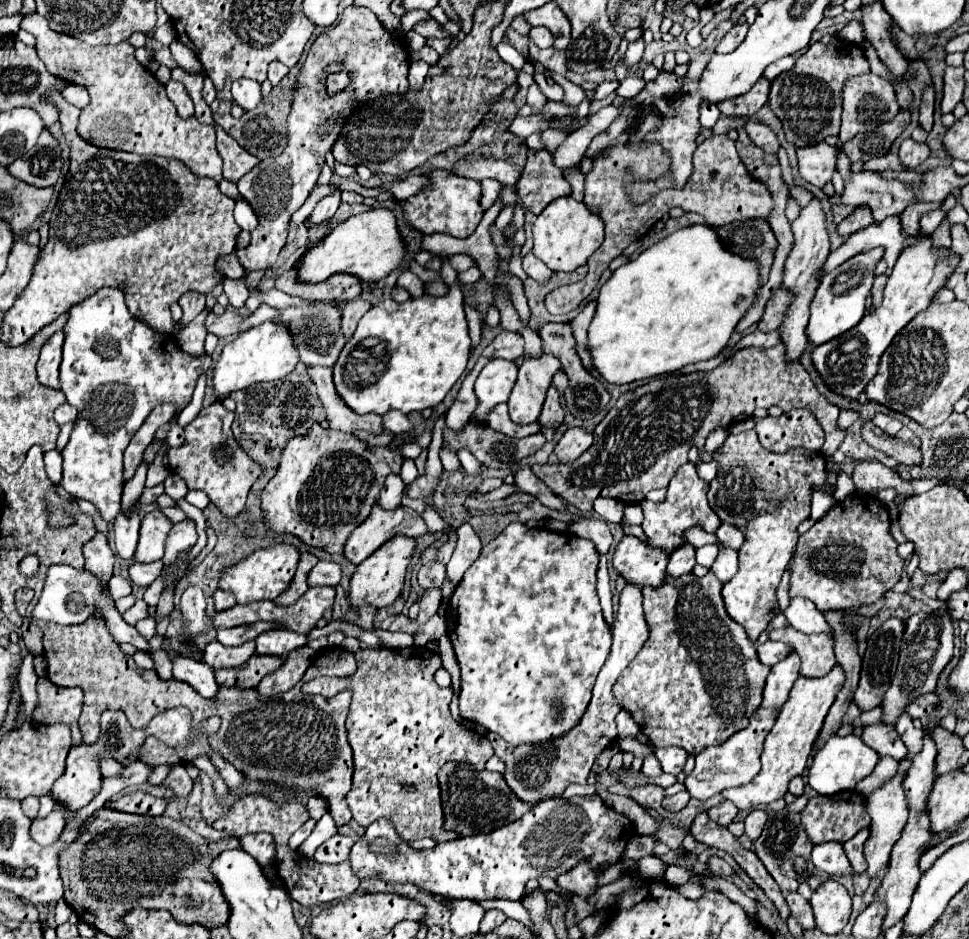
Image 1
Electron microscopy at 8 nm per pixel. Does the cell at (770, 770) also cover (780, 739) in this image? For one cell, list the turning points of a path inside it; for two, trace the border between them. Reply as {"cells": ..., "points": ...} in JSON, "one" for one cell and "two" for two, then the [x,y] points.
{"cells":"one","points":[[779,763]]}

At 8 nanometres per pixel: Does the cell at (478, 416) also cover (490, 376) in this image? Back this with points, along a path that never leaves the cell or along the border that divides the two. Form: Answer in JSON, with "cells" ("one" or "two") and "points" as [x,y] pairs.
{"cells":"one","points":[[494,396]]}

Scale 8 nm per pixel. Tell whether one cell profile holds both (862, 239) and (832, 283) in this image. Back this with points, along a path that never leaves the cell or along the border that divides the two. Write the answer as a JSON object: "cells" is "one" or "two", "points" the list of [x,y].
{"cells":"two","points":[[820,279],[823,279],[830,271],[850,260],[854,255],[878,248],[879,246],[884,247],[883,259]]}

